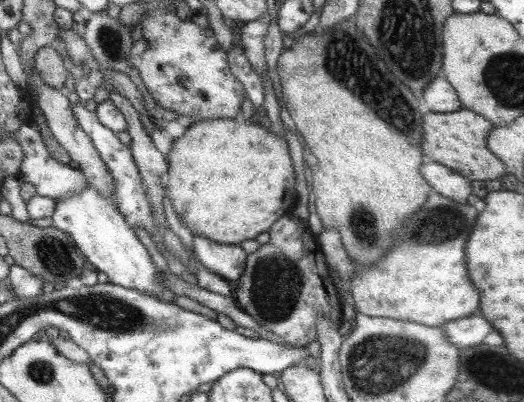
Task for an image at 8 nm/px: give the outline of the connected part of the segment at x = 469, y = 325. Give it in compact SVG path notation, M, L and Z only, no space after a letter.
M473 315L447 322L442 325L442 329L459 348L471 347L471 345L475 347L483 342L487 333L493 331L493 327L483 317L473 317Z

